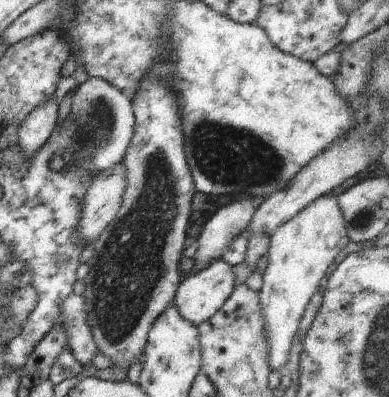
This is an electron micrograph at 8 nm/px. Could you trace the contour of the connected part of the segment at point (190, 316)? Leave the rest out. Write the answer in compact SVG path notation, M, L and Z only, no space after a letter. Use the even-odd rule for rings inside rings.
M220 258L195 275L183 276L174 304L186 320L198 326L225 303L235 287L232 267Z

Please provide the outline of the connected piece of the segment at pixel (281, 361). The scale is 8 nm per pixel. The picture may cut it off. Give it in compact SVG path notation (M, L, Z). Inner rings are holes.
M333 192L319 196L301 208L298 214L280 224L269 239L266 254L268 263L258 296L269 342L269 367L271 372L286 372L292 339L298 332L308 301L319 288L320 279L339 260L343 255L343 248L349 243L337 197Z

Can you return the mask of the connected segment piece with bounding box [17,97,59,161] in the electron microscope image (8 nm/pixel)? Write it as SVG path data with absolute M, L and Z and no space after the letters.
M55 97L38 104L17 128L19 142L27 161L49 138L57 126L58 103Z

